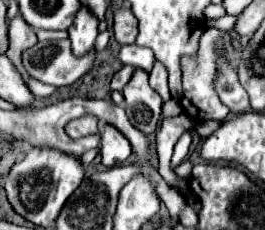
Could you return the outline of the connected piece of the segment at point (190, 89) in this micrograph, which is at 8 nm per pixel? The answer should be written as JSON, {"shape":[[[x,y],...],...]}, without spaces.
{"shape":[[[209,28],[203,32],[199,40],[199,49],[197,56],[185,56],[181,58],[181,68],[183,68],[183,98],[181,98],[181,106],[185,110],[185,114],[193,120],[219,120],[223,122],[229,114],[229,108],[217,98],[217,94],[213,94],[213,74],[215,74],[215,60],[217,54],[213,52],[215,40],[221,36],[221,30],[217,28]]]}

